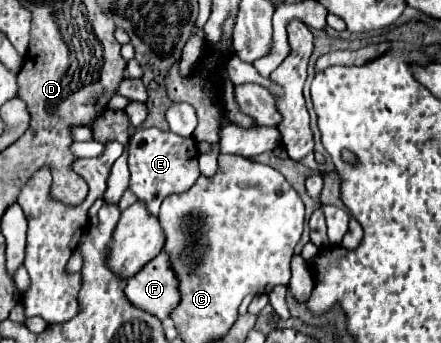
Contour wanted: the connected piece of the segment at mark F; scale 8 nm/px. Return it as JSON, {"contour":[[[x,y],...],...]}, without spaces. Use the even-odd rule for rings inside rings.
{"contour":[[[160,254],[150,260],[138,272],[138,276],[126,282],[124,294],[132,306],[164,320],[180,300],[176,278],[168,264],[168,256]]]}

